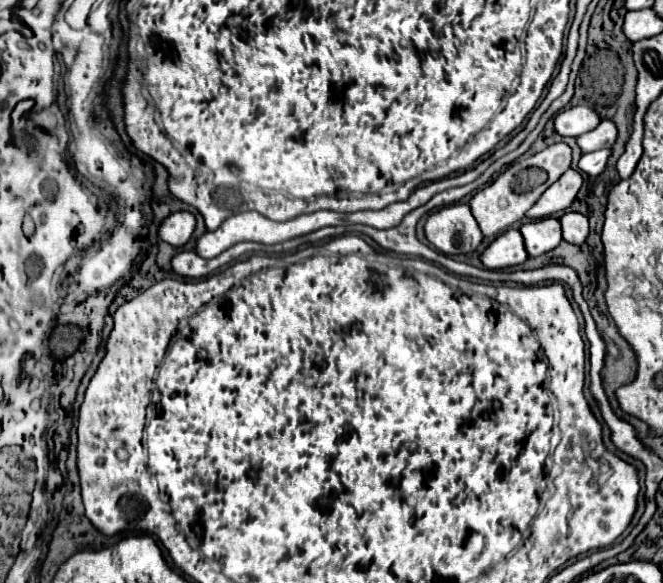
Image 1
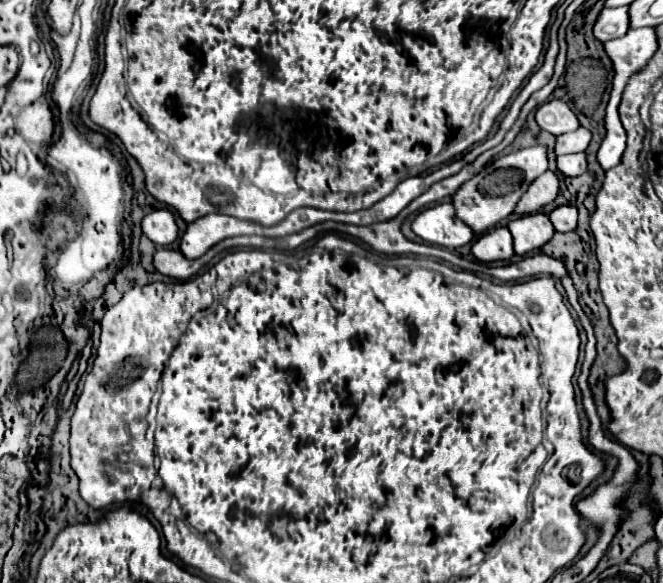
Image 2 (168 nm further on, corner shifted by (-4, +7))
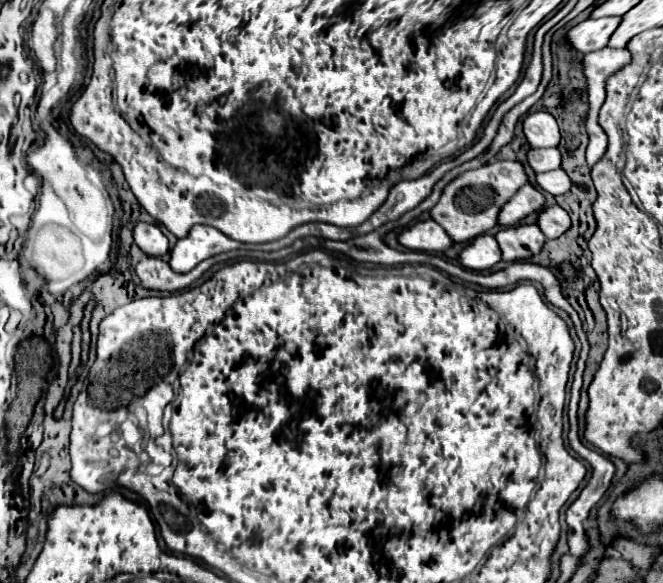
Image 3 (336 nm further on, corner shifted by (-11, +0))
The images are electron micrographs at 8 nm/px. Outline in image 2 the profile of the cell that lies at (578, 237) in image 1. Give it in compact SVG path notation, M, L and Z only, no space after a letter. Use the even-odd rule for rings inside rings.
M557 206L549 212L549 220L555 232L571 232L577 226L577 208L573 206Z

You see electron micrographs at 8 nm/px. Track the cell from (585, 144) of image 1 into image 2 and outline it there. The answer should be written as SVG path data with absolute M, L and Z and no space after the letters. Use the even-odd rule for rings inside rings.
M579 128L575 132L567 132L567 134L561 134L555 138L555 156L561 156L561 154L573 154L573 152L583 152L587 148L591 140L591 130L587 128Z

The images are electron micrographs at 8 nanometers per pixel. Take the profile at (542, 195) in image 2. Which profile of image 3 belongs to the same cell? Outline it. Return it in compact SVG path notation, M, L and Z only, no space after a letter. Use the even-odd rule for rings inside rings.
M528 183L516 193L516 197L512 197L512 203L504 205L504 211L500 211L500 225L504 225L504 227L516 225L530 213L540 211L544 207L546 207L544 193L538 187Z

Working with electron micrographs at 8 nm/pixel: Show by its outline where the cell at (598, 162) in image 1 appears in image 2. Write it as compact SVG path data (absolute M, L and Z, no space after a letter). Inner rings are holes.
M567 154L567 156L557 156L557 172L565 178L575 178L579 174L583 174L587 168L585 162L585 154Z

